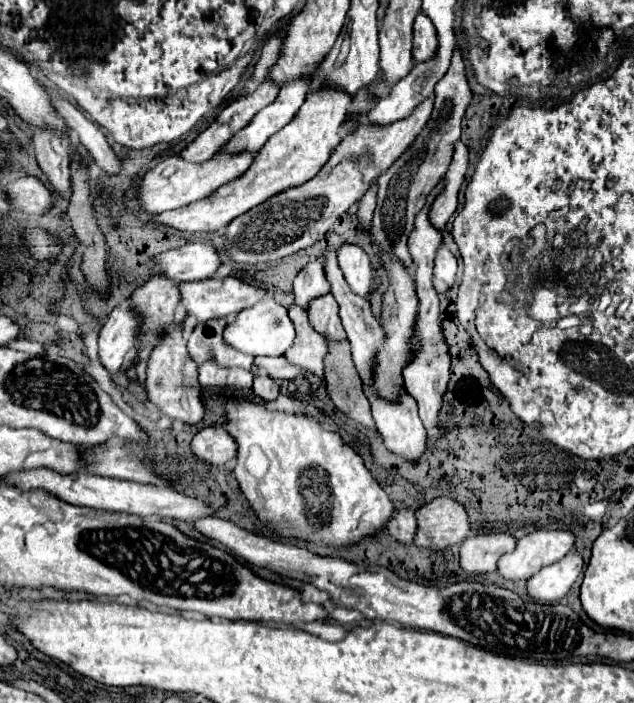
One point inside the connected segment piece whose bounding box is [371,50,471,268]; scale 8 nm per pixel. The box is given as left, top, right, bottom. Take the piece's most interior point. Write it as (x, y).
(402, 189)

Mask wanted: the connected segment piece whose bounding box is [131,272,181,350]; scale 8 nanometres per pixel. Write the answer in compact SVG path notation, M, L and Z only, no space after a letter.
M163 272L151 276L135 292L131 304L143 316L139 350L153 346L165 330L173 328L173 314L179 304L179 284L169 280Z

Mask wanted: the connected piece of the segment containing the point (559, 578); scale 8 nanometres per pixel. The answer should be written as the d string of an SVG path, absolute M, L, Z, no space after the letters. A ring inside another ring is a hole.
M569 552L567 556L563 556L563 560L557 560L557 564L549 564L529 578L529 596L545 602L557 602L569 592L581 572L583 556L577 552Z

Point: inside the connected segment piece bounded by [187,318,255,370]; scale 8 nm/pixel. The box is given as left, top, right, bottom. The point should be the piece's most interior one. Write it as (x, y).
(206, 341)

